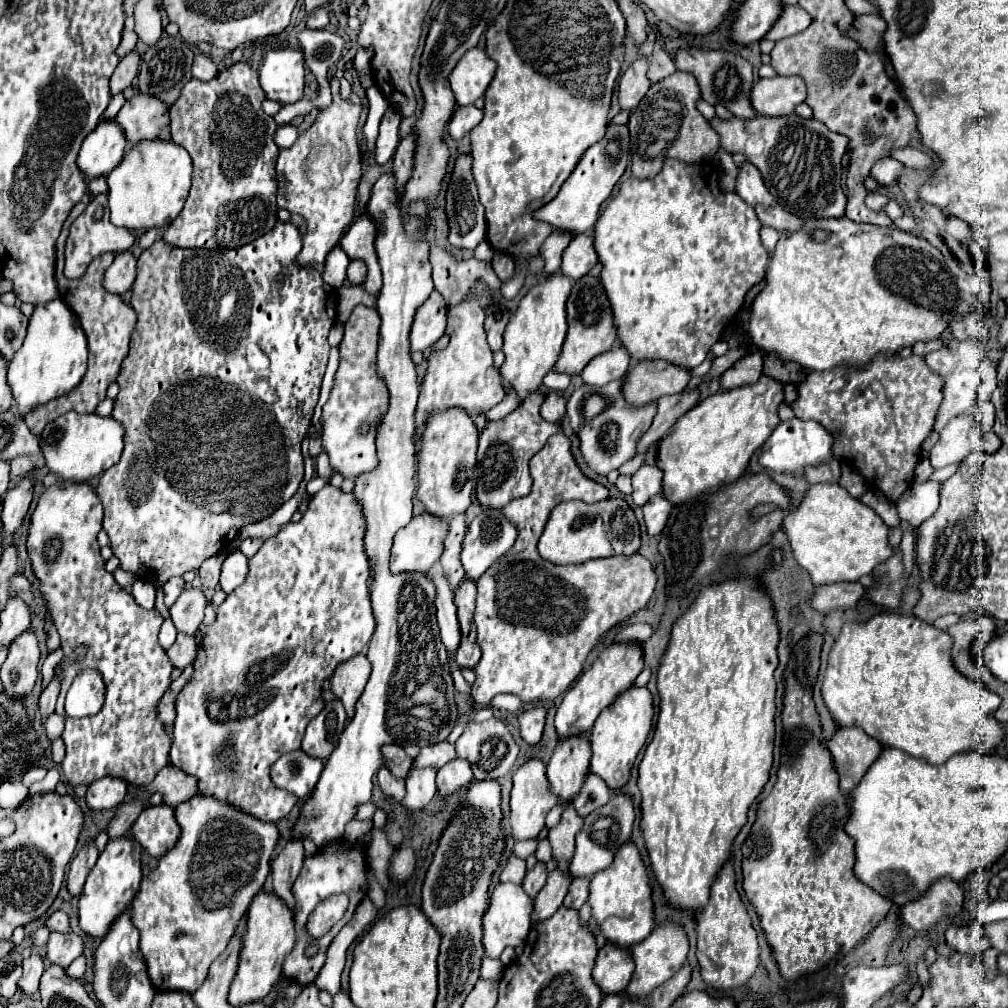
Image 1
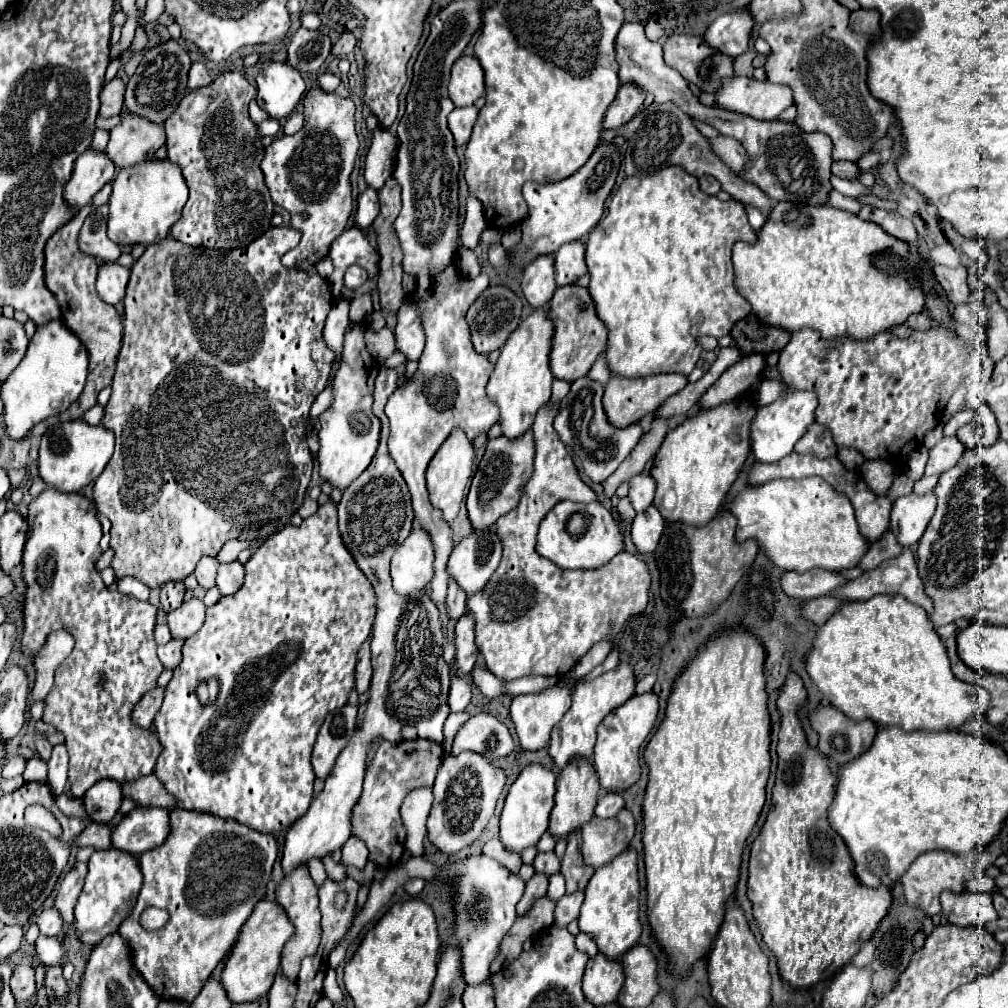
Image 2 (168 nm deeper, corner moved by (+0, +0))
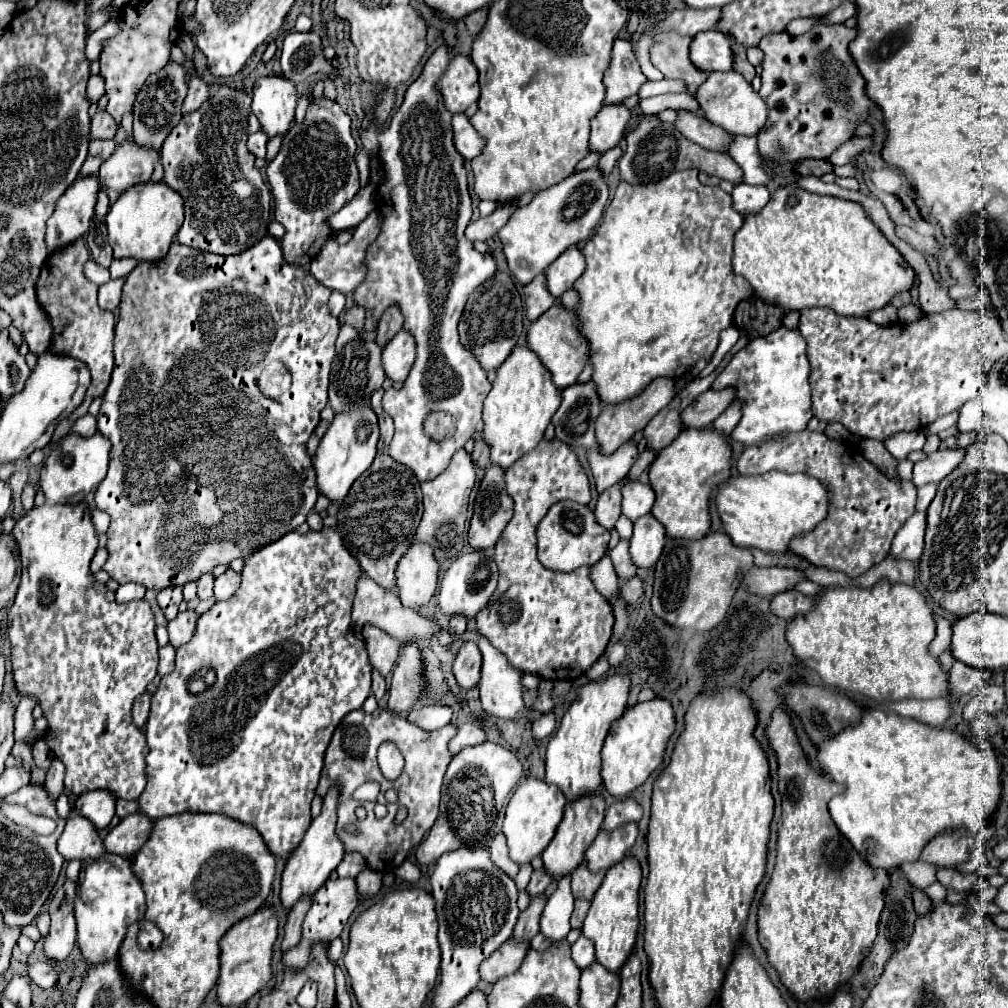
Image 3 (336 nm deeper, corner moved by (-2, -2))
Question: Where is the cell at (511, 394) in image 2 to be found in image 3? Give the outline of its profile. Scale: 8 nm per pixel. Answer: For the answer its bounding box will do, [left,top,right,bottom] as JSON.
[484,347,560,469]

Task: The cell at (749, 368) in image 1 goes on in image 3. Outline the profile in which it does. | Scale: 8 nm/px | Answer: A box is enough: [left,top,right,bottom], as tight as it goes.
[682,389,734,429]

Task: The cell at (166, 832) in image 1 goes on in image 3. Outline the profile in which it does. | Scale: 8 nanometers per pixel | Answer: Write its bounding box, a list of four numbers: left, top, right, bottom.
[104,813,152,857]

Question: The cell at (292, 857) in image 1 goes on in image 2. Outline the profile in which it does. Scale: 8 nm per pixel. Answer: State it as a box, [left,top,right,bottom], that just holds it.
[276,865,320,983]

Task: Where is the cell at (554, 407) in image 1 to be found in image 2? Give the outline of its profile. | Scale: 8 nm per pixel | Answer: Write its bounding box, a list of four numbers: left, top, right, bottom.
[468,401,652,679]

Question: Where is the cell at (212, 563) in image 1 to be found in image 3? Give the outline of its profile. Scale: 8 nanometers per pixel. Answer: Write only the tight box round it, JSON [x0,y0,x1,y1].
[198,573,214,599]

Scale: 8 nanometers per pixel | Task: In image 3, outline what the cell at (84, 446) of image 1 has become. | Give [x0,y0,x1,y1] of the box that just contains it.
[40,433,110,503]

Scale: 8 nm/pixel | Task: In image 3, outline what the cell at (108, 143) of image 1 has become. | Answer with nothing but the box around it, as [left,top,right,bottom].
[46,175,98,253]

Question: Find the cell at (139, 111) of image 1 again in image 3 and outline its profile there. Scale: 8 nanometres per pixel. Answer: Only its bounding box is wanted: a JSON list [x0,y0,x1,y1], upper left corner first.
[100,141,158,193]

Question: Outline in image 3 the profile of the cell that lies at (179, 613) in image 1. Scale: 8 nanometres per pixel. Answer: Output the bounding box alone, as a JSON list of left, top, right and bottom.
[166,611,198,649]

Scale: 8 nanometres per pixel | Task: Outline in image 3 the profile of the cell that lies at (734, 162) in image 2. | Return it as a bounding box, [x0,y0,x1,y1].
[674,109,732,153]

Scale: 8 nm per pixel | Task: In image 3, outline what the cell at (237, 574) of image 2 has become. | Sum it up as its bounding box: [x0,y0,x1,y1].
[214,569,240,601]

